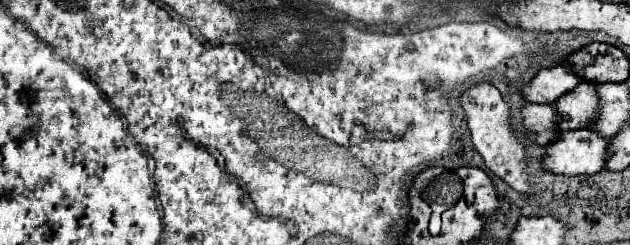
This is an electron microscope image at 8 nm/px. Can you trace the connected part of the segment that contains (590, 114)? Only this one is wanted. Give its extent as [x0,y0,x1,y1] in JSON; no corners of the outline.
[556,81,600,129]

